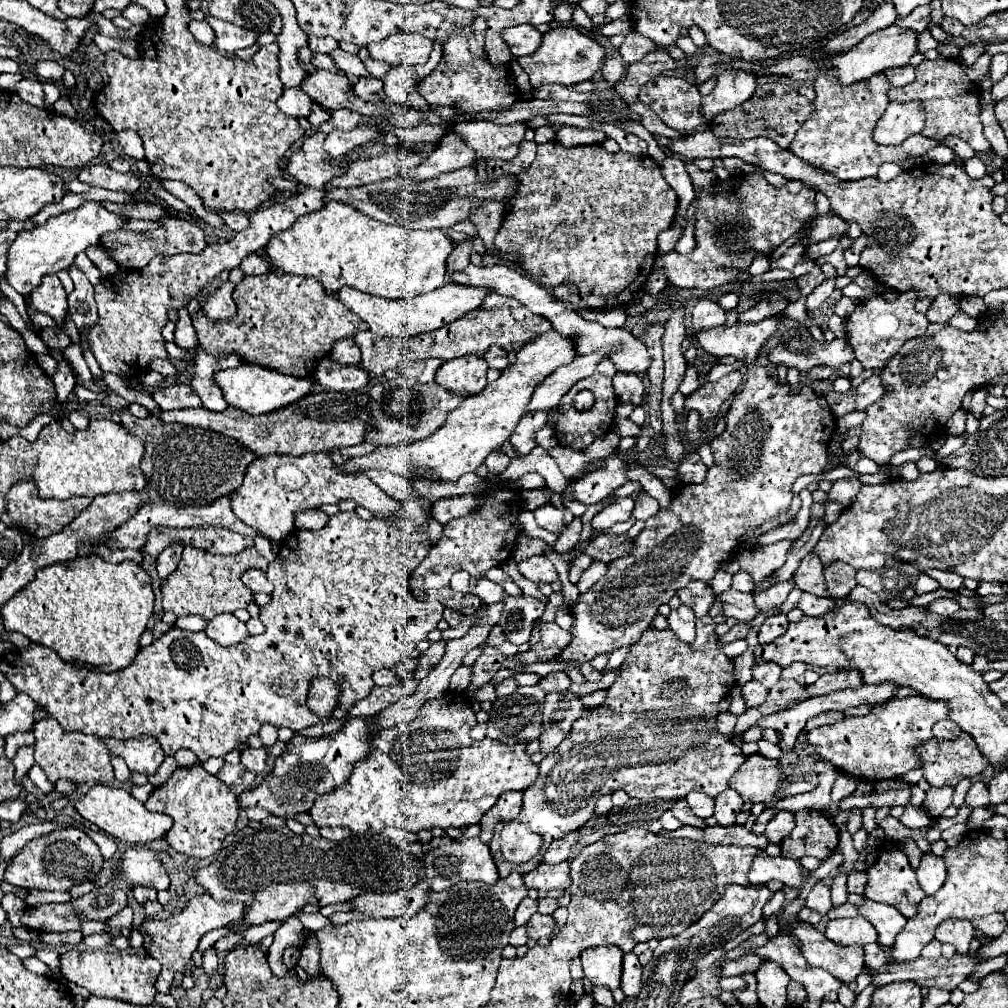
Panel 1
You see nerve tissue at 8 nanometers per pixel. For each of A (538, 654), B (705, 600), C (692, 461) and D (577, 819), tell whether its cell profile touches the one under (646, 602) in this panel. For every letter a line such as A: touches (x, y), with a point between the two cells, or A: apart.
A: touches (567, 646)
B: touches (691, 581)
C: touches (699, 482)
D: touches (641, 634)

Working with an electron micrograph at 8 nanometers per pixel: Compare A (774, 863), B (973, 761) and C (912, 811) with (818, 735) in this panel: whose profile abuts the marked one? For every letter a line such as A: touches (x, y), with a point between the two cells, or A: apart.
A: apart
B: touches (915, 752)
C: apart

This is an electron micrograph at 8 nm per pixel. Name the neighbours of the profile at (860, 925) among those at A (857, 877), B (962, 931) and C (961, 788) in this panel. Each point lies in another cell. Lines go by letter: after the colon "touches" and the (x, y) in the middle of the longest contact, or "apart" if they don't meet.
A: apart
B: apart
C: apart

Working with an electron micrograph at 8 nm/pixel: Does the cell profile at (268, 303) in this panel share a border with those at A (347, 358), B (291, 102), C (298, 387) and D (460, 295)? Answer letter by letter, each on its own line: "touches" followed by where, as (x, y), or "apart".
A: touches (337, 342)
B: apart
C: touches (277, 370)
D: touches (351, 310)

